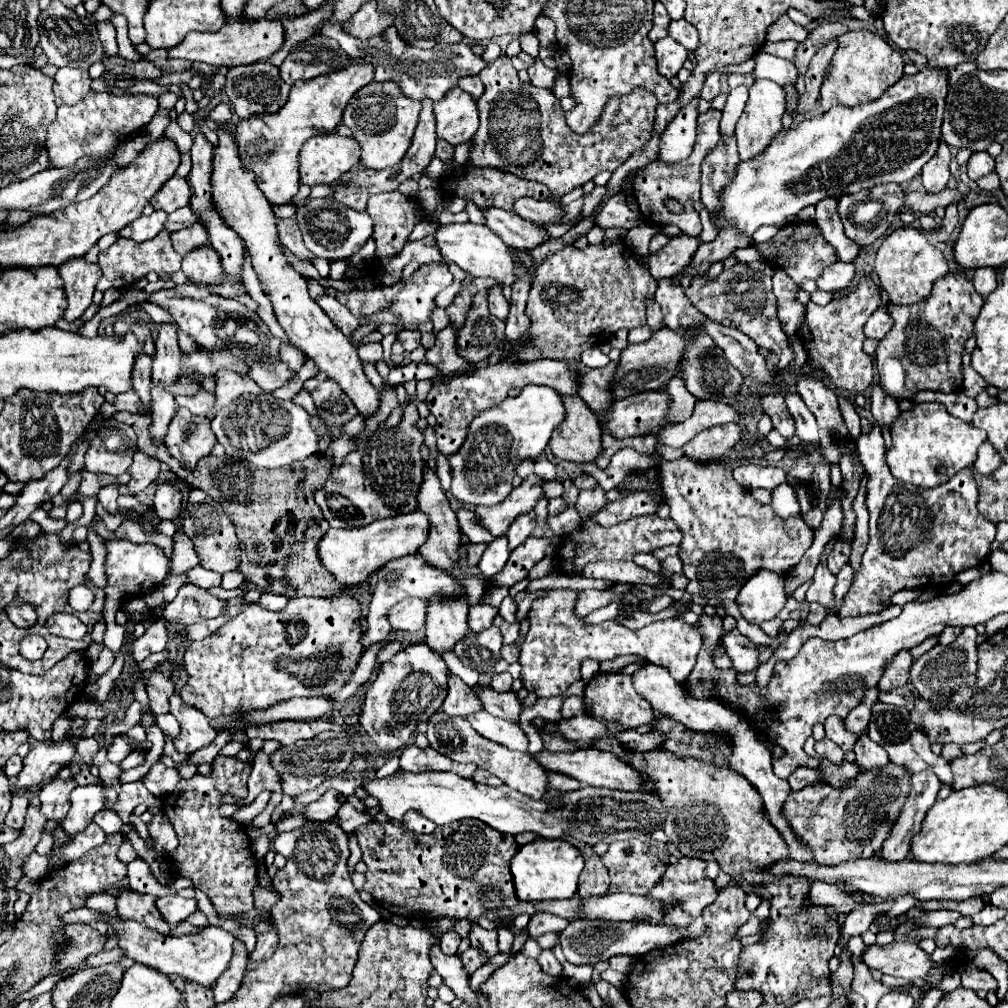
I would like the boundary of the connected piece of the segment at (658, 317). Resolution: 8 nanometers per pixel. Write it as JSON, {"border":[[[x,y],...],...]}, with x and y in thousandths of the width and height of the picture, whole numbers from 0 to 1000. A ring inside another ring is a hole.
{"border":[[[643,300],[641,315],[643,315],[643,323],[645,323],[647,331],[657,325],[657,310],[655,310],[655,304],[651,304],[651,300]]]}

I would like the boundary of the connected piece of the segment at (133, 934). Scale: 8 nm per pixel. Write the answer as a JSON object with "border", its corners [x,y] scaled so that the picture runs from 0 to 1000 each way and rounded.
{"border":[[[119,909],[113,911],[113,923],[119,927],[119,940],[123,940],[123,948],[149,958],[161,966],[177,966],[188,974],[196,974],[202,980],[212,980],[214,972],[220,968],[220,964],[226,960],[230,952],[230,927],[204,919],[200,927],[194,929],[163,929],[153,923],[143,921],[141,917],[135,917],[133,913],[121,913]]]}

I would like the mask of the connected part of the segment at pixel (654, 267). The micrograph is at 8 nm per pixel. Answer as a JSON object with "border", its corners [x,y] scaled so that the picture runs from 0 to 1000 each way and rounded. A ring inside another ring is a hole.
{"border":[[[685,234],[667,236],[657,248],[643,254],[643,268],[647,276],[649,278],[665,276],[671,270],[675,270],[679,264],[685,262],[685,256],[690,250],[690,244],[692,244],[690,236],[685,236]]]}

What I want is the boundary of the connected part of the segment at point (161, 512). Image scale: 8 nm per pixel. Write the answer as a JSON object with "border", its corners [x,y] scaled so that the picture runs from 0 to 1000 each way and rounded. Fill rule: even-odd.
{"border":[[[175,478],[159,480],[153,494],[153,506],[157,514],[171,516],[179,502],[181,502],[181,486],[177,484],[177,480]]]}

